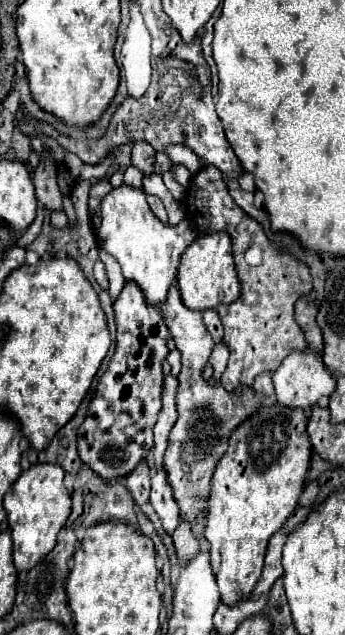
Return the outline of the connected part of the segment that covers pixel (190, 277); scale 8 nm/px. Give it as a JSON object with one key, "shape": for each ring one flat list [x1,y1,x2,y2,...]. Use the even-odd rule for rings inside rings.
{"shape":[[226,232,206,234,194,240,184,254,180,256,178,264,178,290,182,296,184,306,192,310,208,310,216,308,218,304,230,304,240,296,240,280,232,260,232,240]]}

